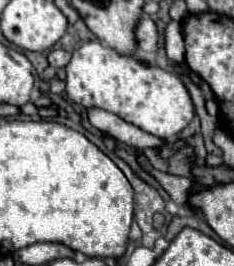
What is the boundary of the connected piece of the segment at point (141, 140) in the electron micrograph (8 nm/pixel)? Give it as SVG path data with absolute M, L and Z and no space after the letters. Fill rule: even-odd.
M89 108L87 110L87 116L89 116L89 122L91 126L95 126L97 130L113 136L115 140L131 146L131 148L137 148L137 150L145 150L145 148L157 148L161 142L161 138L157 136L151 136L143 130L139 130L137 126L121 120L119 116L107 112L107 110L101 110L101 108Z

